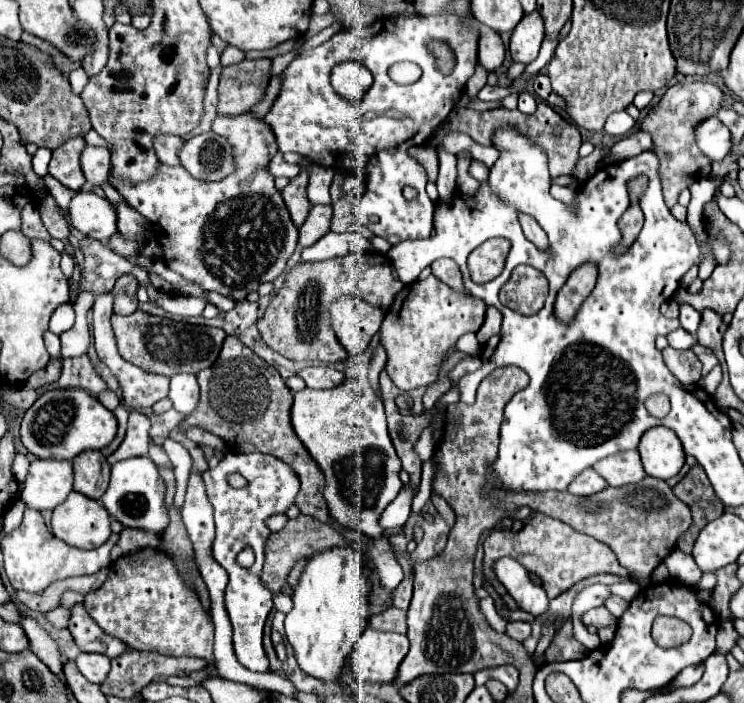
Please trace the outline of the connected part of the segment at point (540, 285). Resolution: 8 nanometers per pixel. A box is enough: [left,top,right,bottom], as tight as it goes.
[499,266,547,316]

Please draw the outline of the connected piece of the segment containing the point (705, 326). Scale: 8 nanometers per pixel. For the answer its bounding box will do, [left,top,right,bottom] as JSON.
[697,310,727,356]

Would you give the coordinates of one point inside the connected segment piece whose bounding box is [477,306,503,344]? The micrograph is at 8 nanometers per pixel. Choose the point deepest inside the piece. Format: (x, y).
(492, 323)

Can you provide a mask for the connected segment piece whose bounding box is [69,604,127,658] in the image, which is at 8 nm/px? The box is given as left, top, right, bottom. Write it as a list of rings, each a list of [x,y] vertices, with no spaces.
[[[77,604],[73,608],[73,622],[69,624],[69,632],[81,652],[97,652],[97,654],[115,658],[115,656],[123,654],[123,650],[127,650],[127,646],[123,646],[123,642],[115,640],[113,636],[107,636],[91,620],[91,616],[87,616],[87,610],[83,608],[83,604]]]

